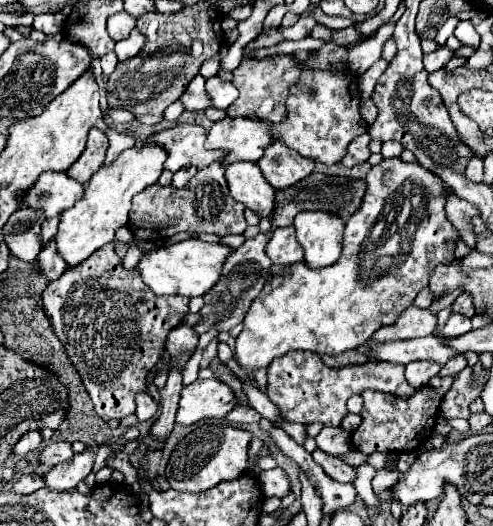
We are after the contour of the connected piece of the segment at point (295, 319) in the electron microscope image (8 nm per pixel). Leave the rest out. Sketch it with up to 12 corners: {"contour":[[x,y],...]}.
{"contour":[[389,158],[329,268],[273,264],[235,352],[337,356],[453,262],[451,188]]}

